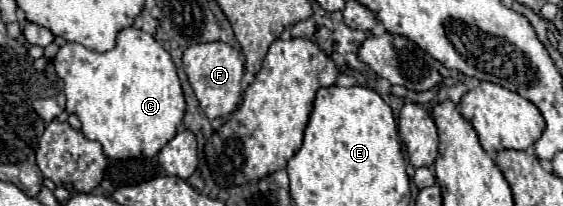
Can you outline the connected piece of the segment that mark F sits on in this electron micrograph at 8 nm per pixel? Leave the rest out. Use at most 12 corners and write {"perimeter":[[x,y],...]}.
{"perimeter":[[221,41],[183,53],[201,109],[229,117],[243,97],[243,59]]}

